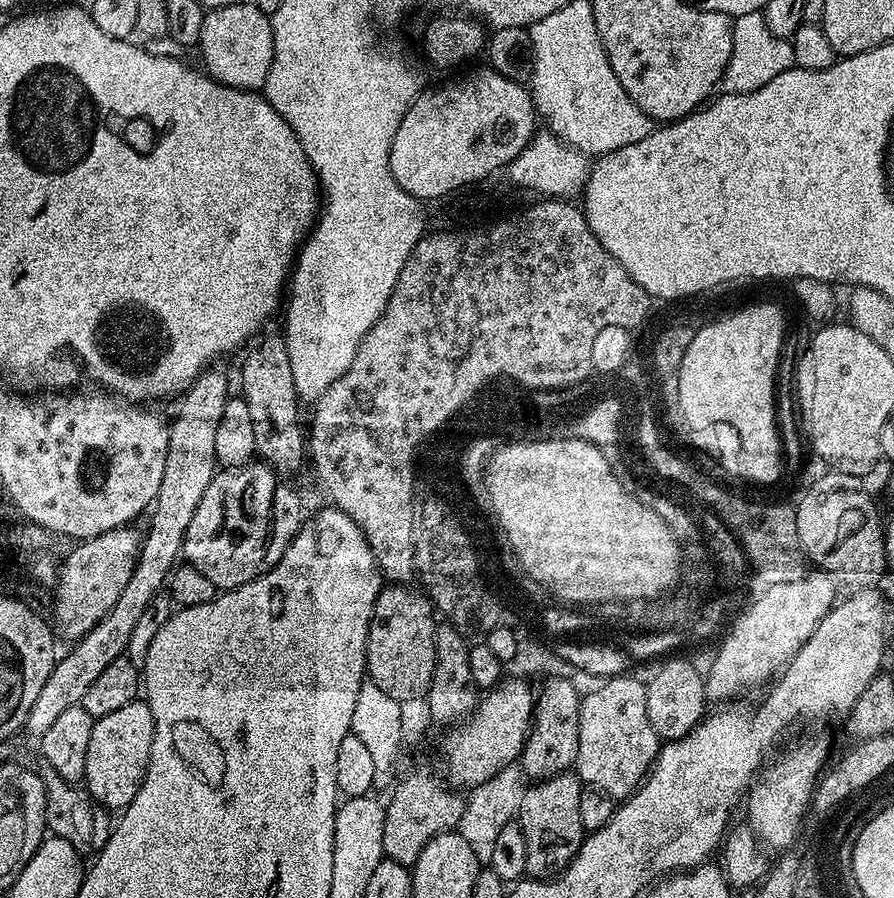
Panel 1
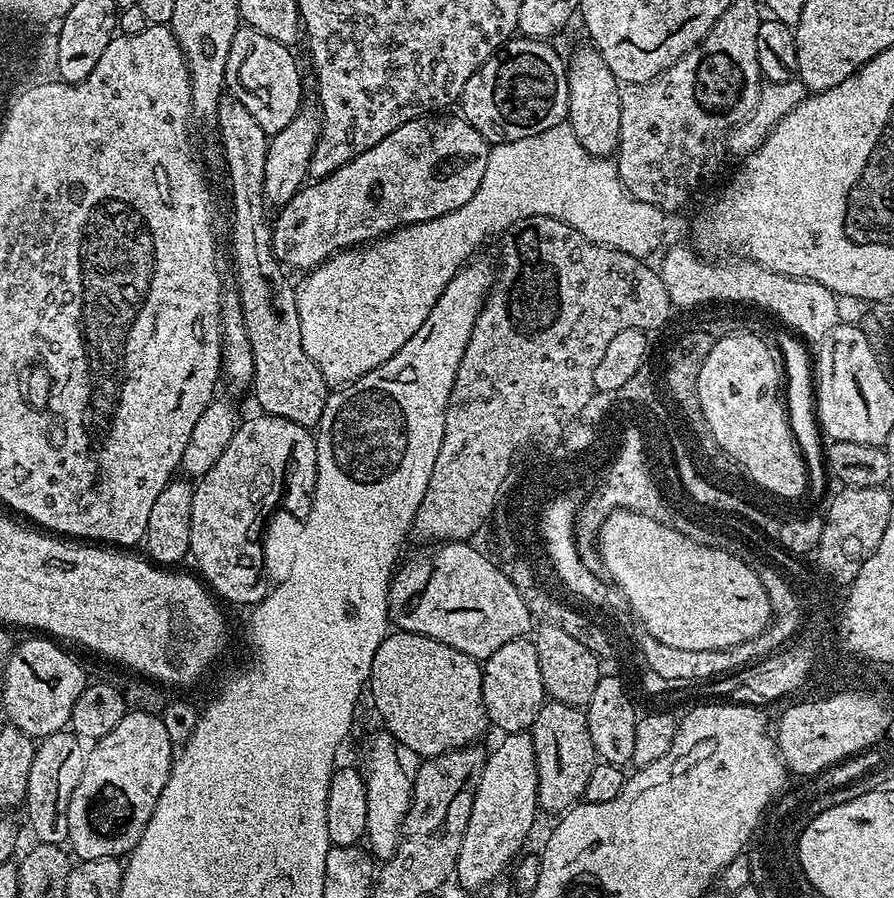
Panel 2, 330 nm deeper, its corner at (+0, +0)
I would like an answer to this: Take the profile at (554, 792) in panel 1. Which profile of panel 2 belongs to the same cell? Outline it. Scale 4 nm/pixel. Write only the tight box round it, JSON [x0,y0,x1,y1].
[530,699,598,814]

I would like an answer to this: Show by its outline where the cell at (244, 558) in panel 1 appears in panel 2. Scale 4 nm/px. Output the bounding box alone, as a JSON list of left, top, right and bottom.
[188,414,318,606]

